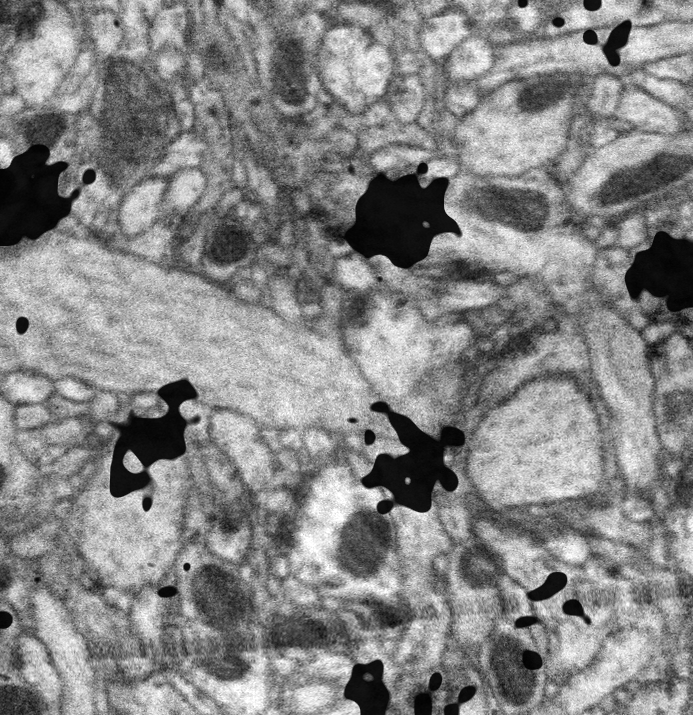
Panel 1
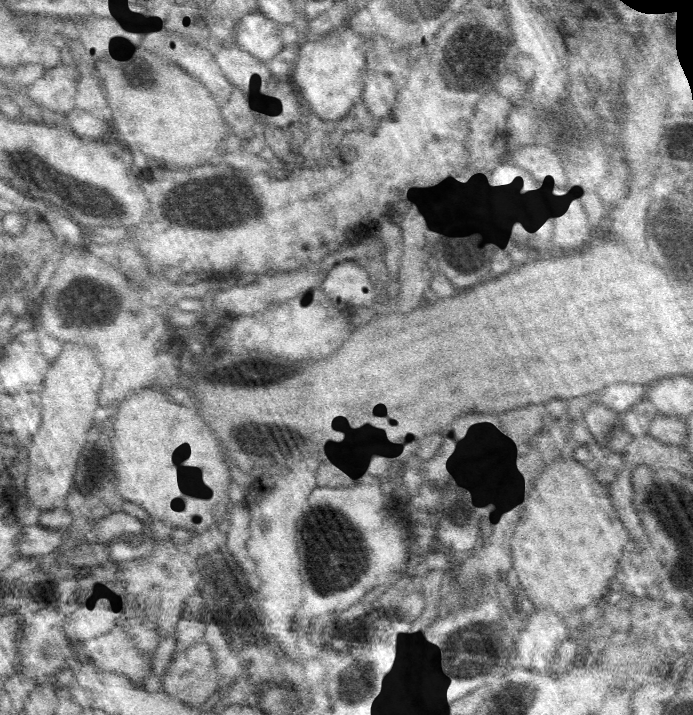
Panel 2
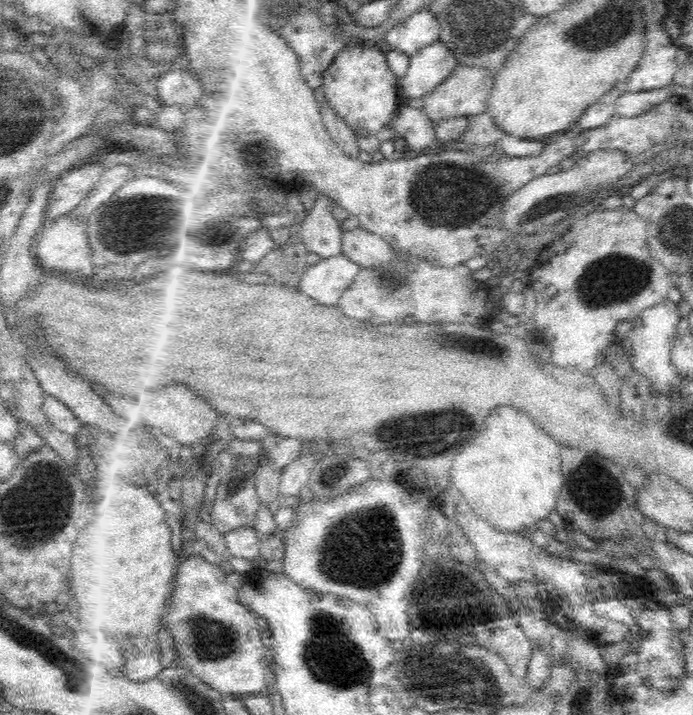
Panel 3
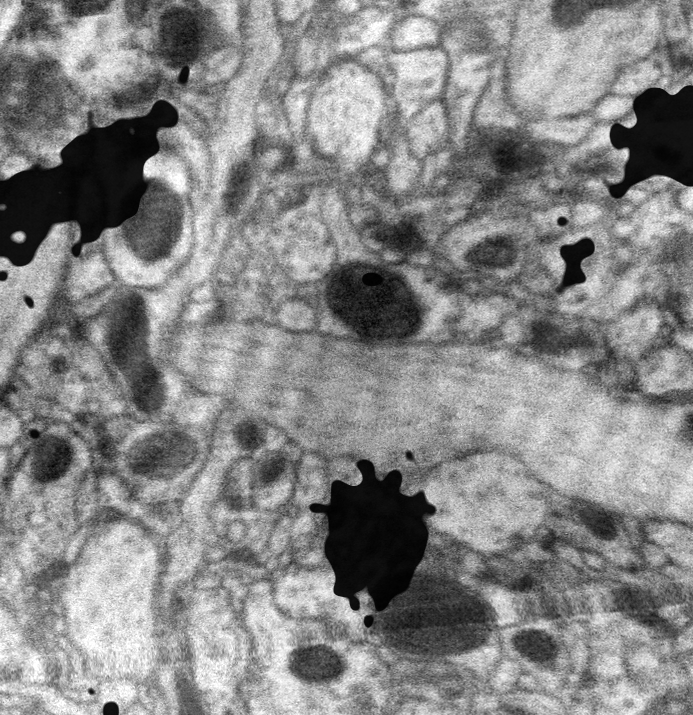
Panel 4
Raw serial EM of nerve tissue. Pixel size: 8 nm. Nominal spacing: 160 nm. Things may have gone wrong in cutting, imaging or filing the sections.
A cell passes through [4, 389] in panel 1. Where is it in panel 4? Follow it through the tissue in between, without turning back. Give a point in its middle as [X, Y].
[1, 427]

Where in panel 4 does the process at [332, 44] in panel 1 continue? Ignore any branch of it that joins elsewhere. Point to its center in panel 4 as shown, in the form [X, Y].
[346, 110]

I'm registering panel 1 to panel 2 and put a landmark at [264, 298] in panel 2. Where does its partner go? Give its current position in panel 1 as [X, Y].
[428, 294]

